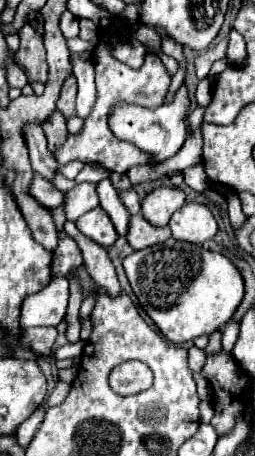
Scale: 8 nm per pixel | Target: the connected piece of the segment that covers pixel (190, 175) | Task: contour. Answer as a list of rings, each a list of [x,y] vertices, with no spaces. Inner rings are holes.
[[[198,163],[198,165],[194,165],[194,167],[184,169],[184,171],[182,171],[182,175],[184,175],[184,183],[194,189],[194,191],[202,193],[208,188],[209,181],[206,179],[206,173],[204,173],[202,163]]]

